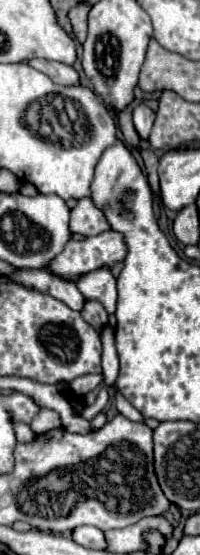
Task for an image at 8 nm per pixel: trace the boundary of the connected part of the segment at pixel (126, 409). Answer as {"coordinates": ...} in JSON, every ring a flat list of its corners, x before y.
{"coordinates":[[114,387,114,393,116,393,116,403,120,405,118,411,120,411,124,417,128,417,128,419,132,419,132,421,142,421,142,419,144,419,144,417,142,417,142,415,140,415,140,413,120,395,120,391,118,391,116,387]]}

